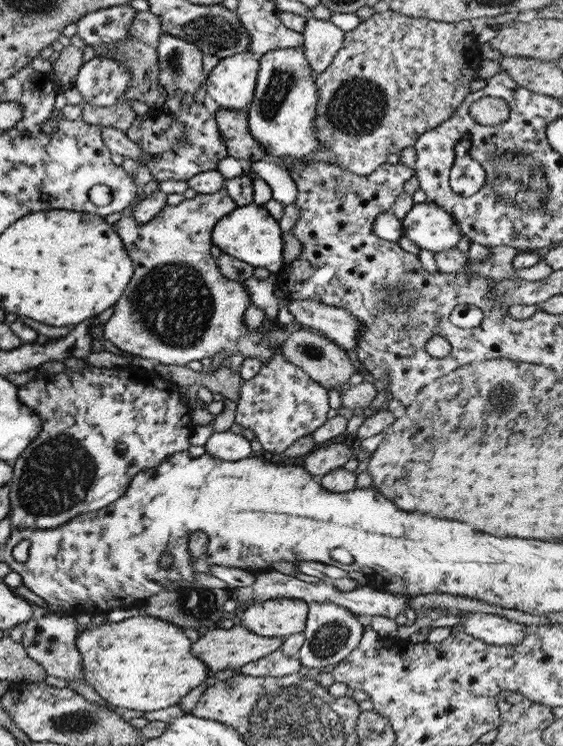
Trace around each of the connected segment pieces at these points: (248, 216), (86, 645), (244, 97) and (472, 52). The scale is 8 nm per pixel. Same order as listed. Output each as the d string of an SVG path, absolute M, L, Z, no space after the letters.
M251 203L228 212L213 225L211 242L220 252L251 264L254 268L266 268L269 274L276 273L284 264L281 229L277 221L267 213L264 205Z
M137 616L76 632L85 684L112 708L151 712L177 704L208 676L207 667L190 653L191 641L183 629L170 622Z
M248 51L219 59L205 80L207 101L227 110L247 106L253 99L258 69L259 61L253 60Z
M392 10L373 12L369 18L361 19L355 29L344 32L339 51L333 56L331 64L326 70L317 74L313 81L317 90L315 103L315 119L313 119L313 132L320 142L320 150L334 152L337 157L337 166L352 172L353 174L371 174L380 164L385 162L388 154L397 154L402 148L412 146L421 134L441 122L448 120L467 94L470 94L471 81L478 78L477 71L481 56L478 54L478 43L473 35L473 28L469 22L459 21L456 23L435 22L428 18L411 18Z

